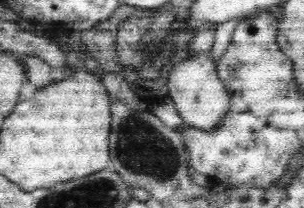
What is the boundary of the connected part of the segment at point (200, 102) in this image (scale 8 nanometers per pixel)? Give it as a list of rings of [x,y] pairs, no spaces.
[[[211,51],[200,52],[173,66],[167,79],[169,96],[174,101],[185,126],[191,126],[203,132],[212,132],[228,114],[231,100],[224,83],[217,75],[217,63]]]

